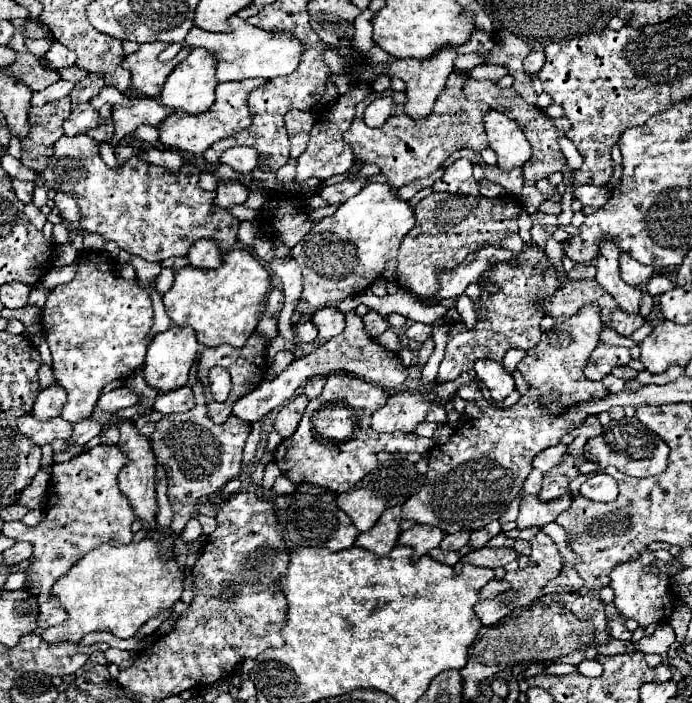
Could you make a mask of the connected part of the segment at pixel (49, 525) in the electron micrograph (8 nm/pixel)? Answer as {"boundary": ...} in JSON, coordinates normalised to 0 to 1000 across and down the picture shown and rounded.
{"boundary":[[[143,632],[111,651],[88,660],[77,660],[74,683],[68,691],[65,737],[53,748],[36,748],[33,743],[7,743],[4,760],[22,771],[39,768],[48,777],[45,802],[33,839],[53,848],[56,856],[56,893],[91,888],[97,882],[88,859],[74,848],[77,831],[100,814],[100,808],[117,797],[129,782],[158,771],[160,777],[189,774],[192,725],[169,691],[169,674],[184,660],[184,649],[172,634]]]}

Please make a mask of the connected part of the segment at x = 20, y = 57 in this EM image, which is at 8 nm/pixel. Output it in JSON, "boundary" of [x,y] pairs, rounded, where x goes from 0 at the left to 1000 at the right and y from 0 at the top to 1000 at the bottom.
{"boundary":[[[23,43],[12,64],[25,74],[25,80],[10,102],[16,102],[16,108],[22,108],[30,119],[39,119],[45,131],[56,131],[85,114],[82,102],[62,100],[56,85],[38,73],[36,54],[30,46]]]}

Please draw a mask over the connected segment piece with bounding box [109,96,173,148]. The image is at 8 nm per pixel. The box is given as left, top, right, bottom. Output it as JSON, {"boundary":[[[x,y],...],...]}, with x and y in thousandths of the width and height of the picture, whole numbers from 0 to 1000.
{"boundary":[[[192,137],[195,148],[186,154],[178,151],[163,151],[163,174],[166,174],[166,191],[158,199],[158,205],[166,211],[169,202],[175,202],[178,193],[189,191],[198,179],[212,176],[212,179],[230,179],[230,171],[247,165],[250,159],[244,154],[236,154],[221,139],[198,139]]]}

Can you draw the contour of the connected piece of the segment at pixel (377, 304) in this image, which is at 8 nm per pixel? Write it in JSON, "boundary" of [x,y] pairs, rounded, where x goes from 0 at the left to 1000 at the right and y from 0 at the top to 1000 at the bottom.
{"boundary":[[[530,410],[519,418],[519,424],[527,435],[533,435],[553,451],[577,445],[591,455],[611,461],[626,461],[632,454],[640,452],[647,442],[647,438],[639,434],[620,437],[608,432],[605,422],[598,420],[597,424],[594,415],[581,410],[574,417],[555,422],[543,421]]]}

